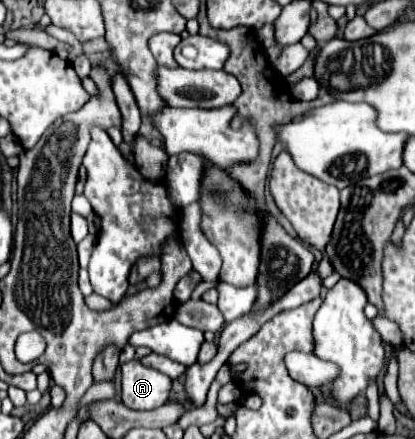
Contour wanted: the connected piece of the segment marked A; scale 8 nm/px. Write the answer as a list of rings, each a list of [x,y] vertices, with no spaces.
[[[130,360],[120,366],[122,402],[132,410],[154,410],[168,402],[172,380],[154,368]]]

